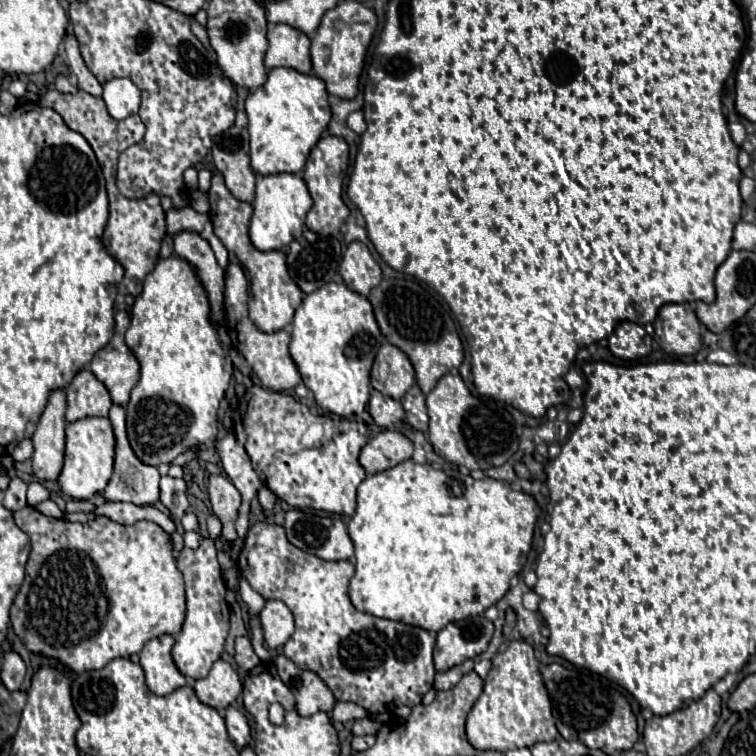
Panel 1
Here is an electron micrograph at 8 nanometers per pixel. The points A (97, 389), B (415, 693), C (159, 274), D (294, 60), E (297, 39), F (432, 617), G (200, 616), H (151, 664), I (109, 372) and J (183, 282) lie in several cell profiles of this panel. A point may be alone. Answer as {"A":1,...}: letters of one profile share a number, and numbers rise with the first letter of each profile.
{"A":1,"B":2,"C":3,"D":4,"E":4,"F":5,"G":6,"H":7,"I":8,"J":3}

